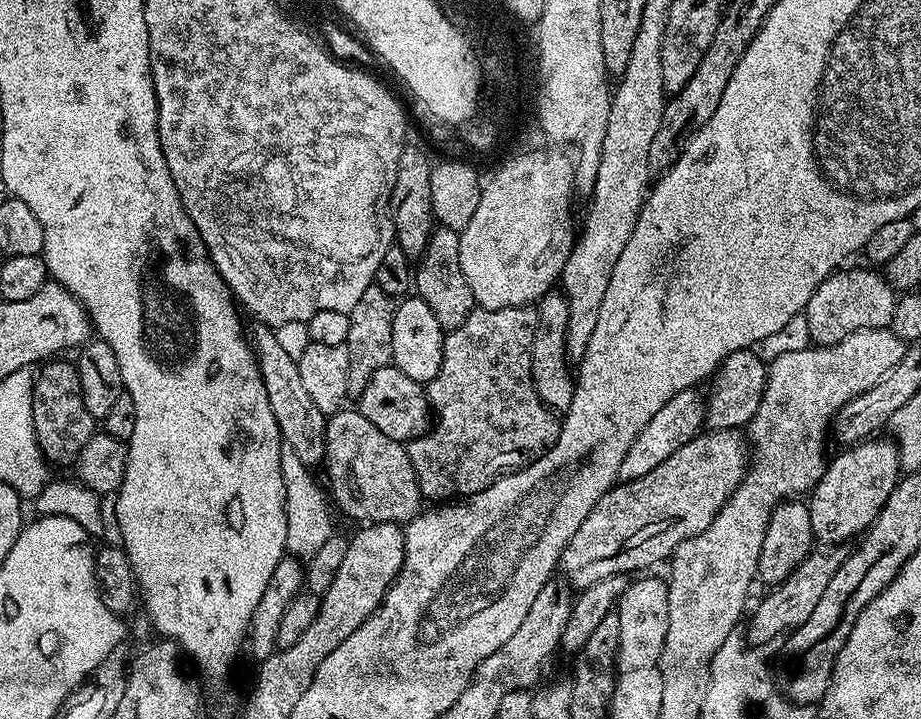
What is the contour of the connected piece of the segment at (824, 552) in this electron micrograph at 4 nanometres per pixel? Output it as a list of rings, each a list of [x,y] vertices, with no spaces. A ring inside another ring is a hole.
[[[824,546],[821,550],[814,550],[806,557],[801,564],[796,567],[794,574],[790,578],[783,580],[779,586],[773,587],[769,596],[764,596],[760,600],[760,605],[751,612],[747,617],[748,636],[747,639],[753,645],[764,646],[767,640],[772,640],[775,636],[787,633],[789,630],[796,628],[814,611],[814,606],[822,599],[822,593],[826,590],[826,585],[834,574],[838,574],[838,566],[846,562],[849,549],[844,546]]]

